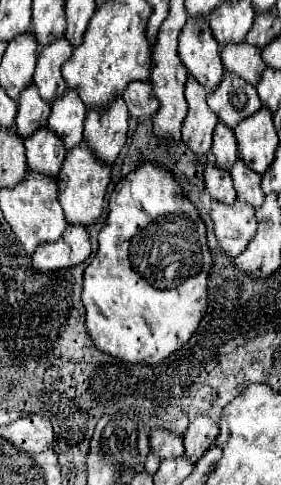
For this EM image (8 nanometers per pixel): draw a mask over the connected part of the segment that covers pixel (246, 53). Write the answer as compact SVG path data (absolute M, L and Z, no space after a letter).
M243 42L243 44L227 44L221 50L221 60L225 70L241 76L247 84L257 86L261 72L265 70L265 64L261 60L261 50L255 46Z

